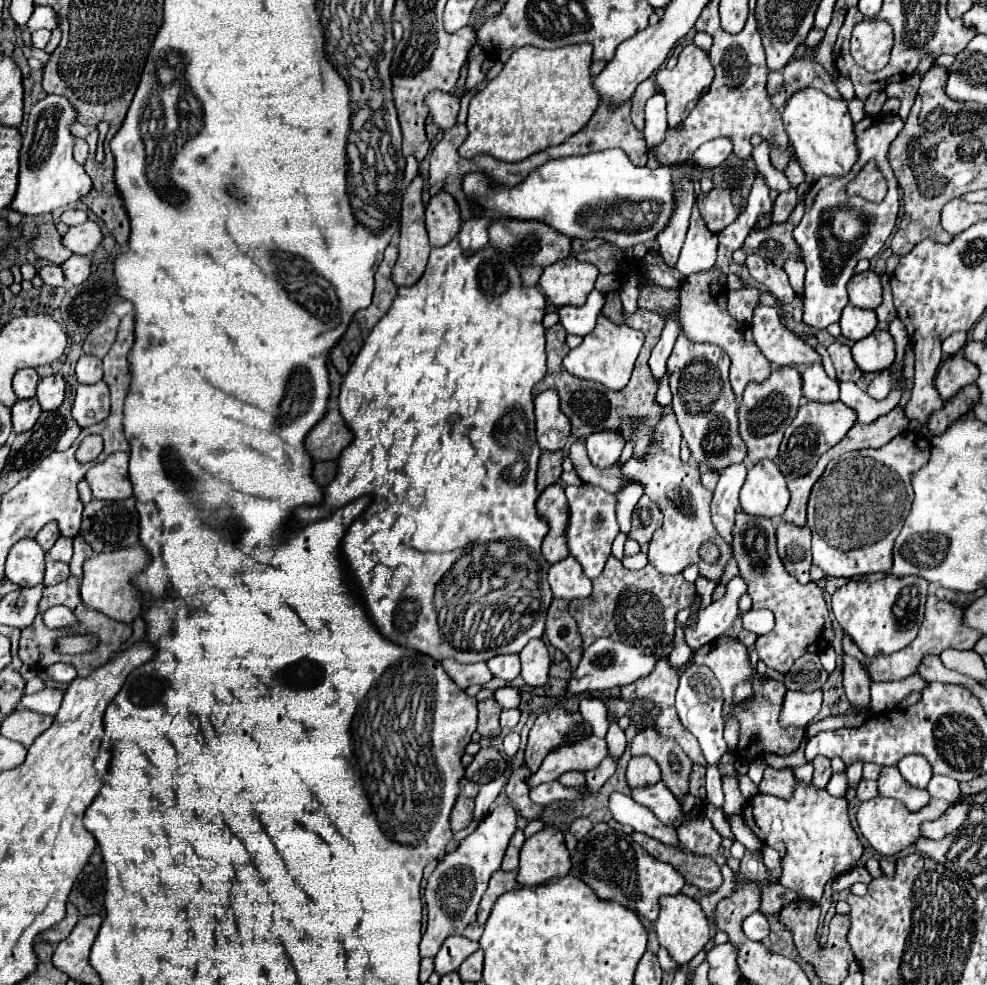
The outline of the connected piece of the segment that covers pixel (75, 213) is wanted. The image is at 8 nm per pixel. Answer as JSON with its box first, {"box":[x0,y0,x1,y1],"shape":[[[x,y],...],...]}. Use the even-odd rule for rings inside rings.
{"box":[62,208,88,226],"shape":[[[68,208],[68,210],[64,210],[64,214],[62,214],[62,222],[64,222],[66,226],[82,224],[86,218],[88,218],[86,212],[84,212],[84,210],[76,210],[76,208]]]}

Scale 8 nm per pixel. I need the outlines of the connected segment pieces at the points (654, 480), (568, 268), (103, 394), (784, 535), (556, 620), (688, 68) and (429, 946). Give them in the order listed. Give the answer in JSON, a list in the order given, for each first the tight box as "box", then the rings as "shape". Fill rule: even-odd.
[{"box":[570,406,732,584],"shape":[[[666,406],[662,410],[660,424],[656,424],[656,428],[652,432],[652,440],[648,444],[648,452],[646,452],[644,458],[632,456],[626,464],[616,462],[614,466],[600,470],[596,466],[592,466],[592,462],[590,462],[590,458],[586,454],[586,446],[582,442],[572,444],[570,458],[574,462],[574,470],[578,472],[578,476],[584,482],[594,484],[594,486],[602,486],[610,494],[616,494],[618,490],[622,490],[630,482],[638,482],[644,488],[644,494],[650,496],[650,500],[654,500],[658,504],[660,512],[666,518],[666,526],[656,530],[650,544],[648,544],[650,564],[654,564],[658,572],[662,572],[662,574],[680,574],[684,568],[696,564],[698,574],[702,578],[720,584],[722,574],[726,570],[726,564],[732,558],[730,556],[732,550],[730,550],[730,544],[716,532],[716,528],[714,528],[714,524],[710,520],[712,490],[702,486],[702,482],[700,482],[700,466],[696,462],[682,462],[680,460],[680,440],[682,440],[682,432],[680,432],[680,428],[676,424],[676,416],[674,416],[672,408]],[[706,540],[712,540],[720,548],[722,556],[720,556],[720,560],[716,564],[700,562],[698,548]]]},{"box":[538,256,598,306],"shape":[[[568,256],[566,260],[546,266],[538,284],[554,306],[582,306],[594,288],[596,276],[598,268],[594,264]]]},{"box":[72,382,110,428],"shape":[[[96,382],[92,386],[78,386],[72,418],[80,428],[102,422],[110,414],[110,392],[104,382]]]},{"box":[776,522,810,584],"shape":[[[780,522],[776,530],[778,538],[778,554],[782,556],[782,562],[786,564],[786,570],[798,576],[800,584],[808,584],[810,576],[810,528],[800,528],[788,522]]]},{"box":[546,600,584,670],"shape":[[[568,600],[552,602],[548,610],[546,636],[548,636],[548,642],[570,660],[574,670],[582,658],[584,648],[582,648],[582,636],[578,632],[578,624],[568,612]]]},{"box":[656,44,714,128],"shape":[[[688,44],[684,46],[678,64],[674,70],[666,70],[660,68],[656,72],[656,84],[660,86],[662,94],[666,96],[666,106],[668,106],[668,126],[670,128],[678,128],[686,116],[690,114],[690,110],[696,106],[696,102],[710,90],[710,84],[714,80],[714,68],[710,64],[708,52],[698,48],[696,44]]]},{"box":[420,806,516,956],"shape":[[[506,806],[492,808],[486,818],[480,822],[476,832],[466,836],[460,846],[446,854],[446,858],[436,866],[432,876],[428,878],[424,898],[428,908],[428,928],[420,942],[420,956],[436,956],[440,946],[450,936],[464,936],[468,940],[480,940],[482,928],[476,920],[476,910],[482,894],[488,888],[490,876],[500,868],[506,846],[516,832],[516,810]]]}]

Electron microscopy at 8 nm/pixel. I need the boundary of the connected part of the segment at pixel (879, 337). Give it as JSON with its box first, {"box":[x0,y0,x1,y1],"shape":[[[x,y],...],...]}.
{"box":[852,330,894,374],"shape":[[[874,330],[868,338],[858,340],[852,346],[852,358],[862,372],[876,374],[894,362],[894,338],[890,336],[890,332]]]}

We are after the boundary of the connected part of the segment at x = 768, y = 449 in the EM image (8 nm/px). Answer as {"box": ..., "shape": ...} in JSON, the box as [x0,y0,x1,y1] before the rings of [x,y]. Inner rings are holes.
{"box":[738,366,802,464],"shape":[[[792,366],[774,370],[764,382],[750,382],[744,390],[742,404],[738,410],[740,420],[740,436],[748,448],[748,460],[752,464],[764,460],[764,458],[776,458],[780,442],[784,438],[786,428],[790,426],[792,418],[798,412],[800,398],[802,398],[802,378],[800,372]]]}

